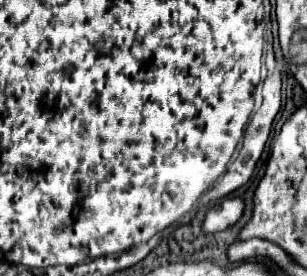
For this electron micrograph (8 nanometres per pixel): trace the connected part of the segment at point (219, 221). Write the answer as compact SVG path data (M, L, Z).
M233 197L233 199L223 199L221 203L213 205L203 221L203 231L205 233L217 233L217 231L225 231L227 227L235 225L245 211L245 201L241 197Z

